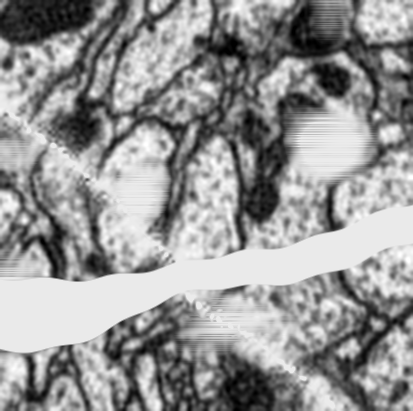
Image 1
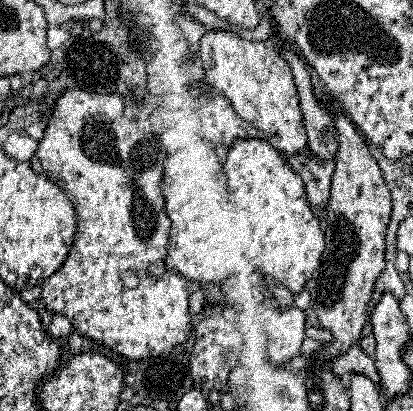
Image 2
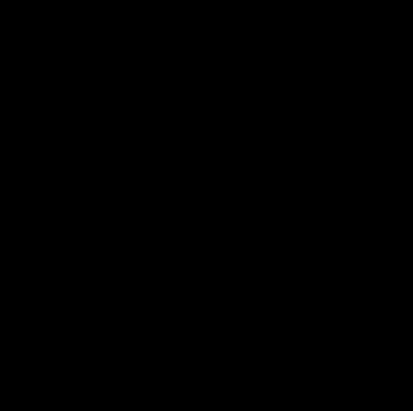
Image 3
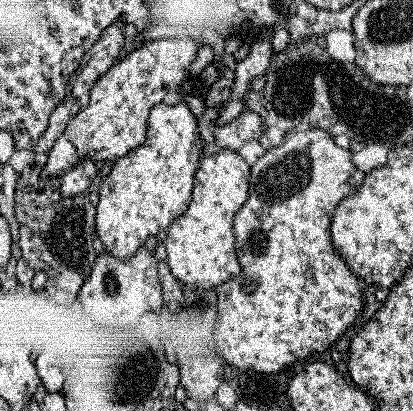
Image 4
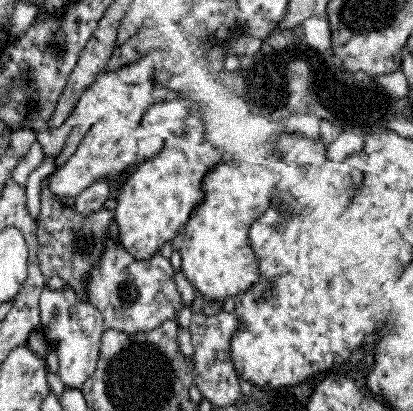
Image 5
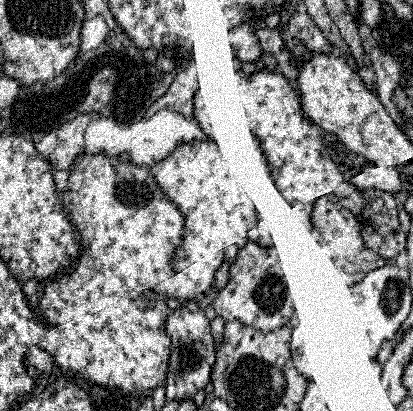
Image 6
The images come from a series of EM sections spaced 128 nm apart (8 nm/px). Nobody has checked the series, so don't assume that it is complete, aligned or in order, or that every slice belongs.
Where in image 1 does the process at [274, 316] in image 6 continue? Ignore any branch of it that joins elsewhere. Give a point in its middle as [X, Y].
[148, 385]

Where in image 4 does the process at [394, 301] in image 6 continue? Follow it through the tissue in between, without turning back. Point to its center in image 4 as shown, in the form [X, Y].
[55, 362]

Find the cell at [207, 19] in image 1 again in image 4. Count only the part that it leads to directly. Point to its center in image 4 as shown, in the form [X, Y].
[115, 124]

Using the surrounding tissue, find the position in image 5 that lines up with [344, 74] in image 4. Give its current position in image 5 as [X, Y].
[325, 63]

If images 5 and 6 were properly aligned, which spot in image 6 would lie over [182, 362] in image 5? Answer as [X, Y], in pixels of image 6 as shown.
[214, 365]

